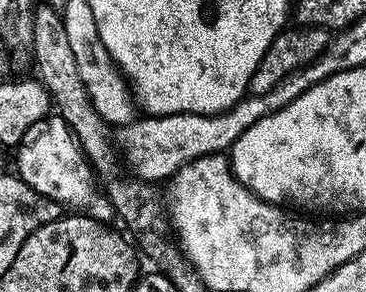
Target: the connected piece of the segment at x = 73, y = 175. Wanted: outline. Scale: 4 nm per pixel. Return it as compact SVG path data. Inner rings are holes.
M49 115L42 121L33 123L16 146L16 153L17 176L21 177L24 183L28 183L28 187L67 210L84 211L85 216L94 217L97 221L110 223L115 220L116 214L110 206L110 200L96 184L93 165L62 117Z

